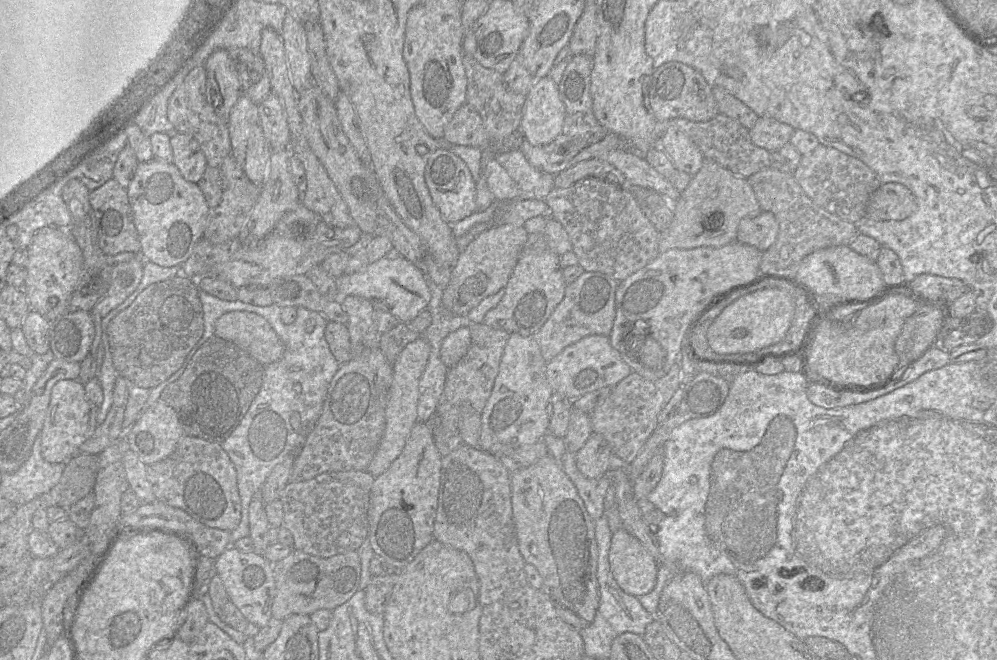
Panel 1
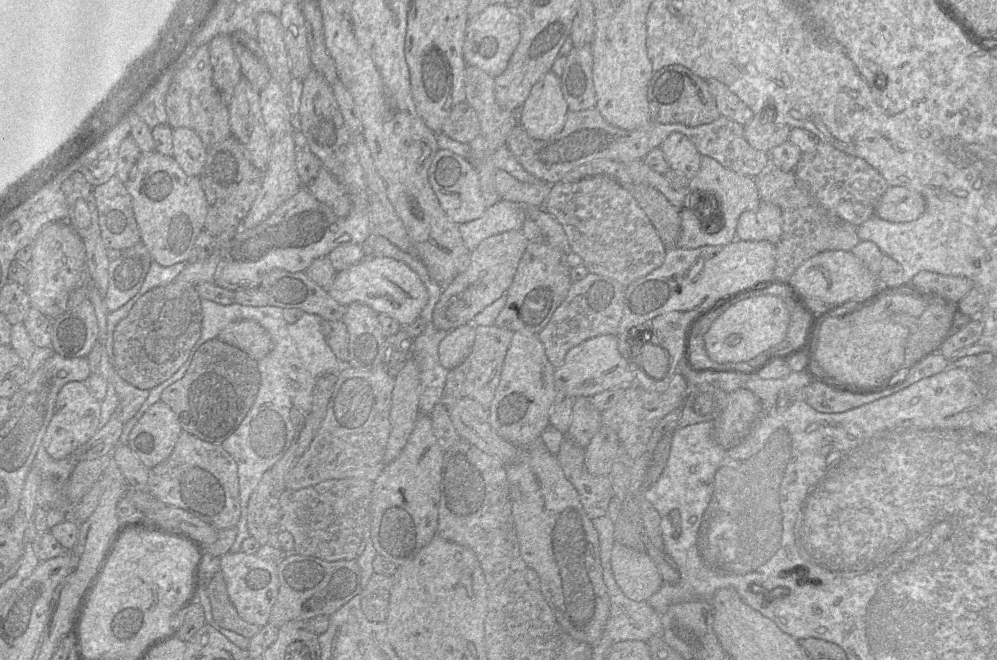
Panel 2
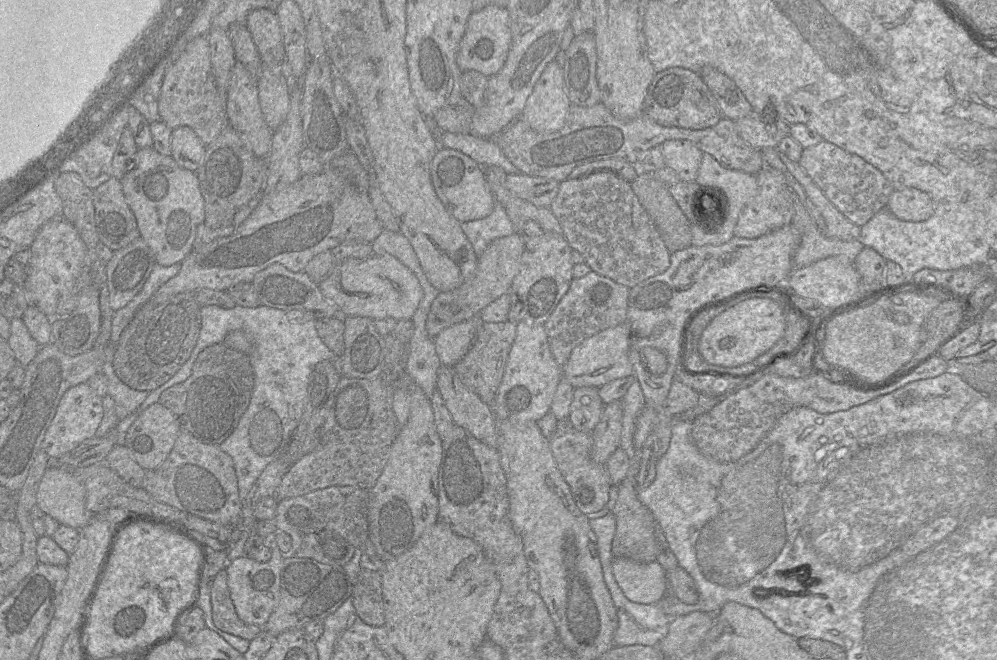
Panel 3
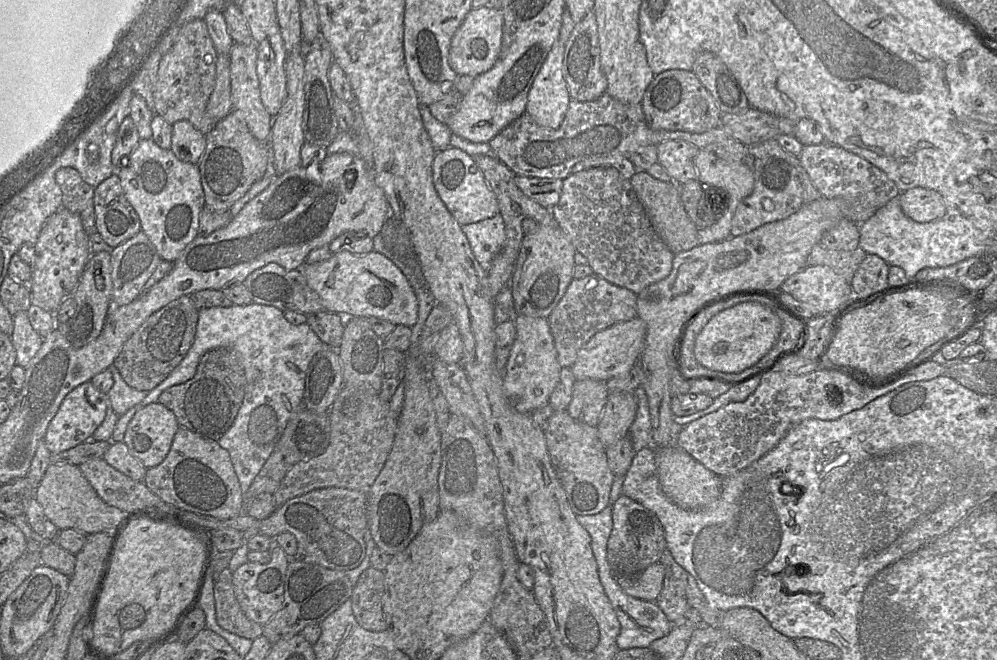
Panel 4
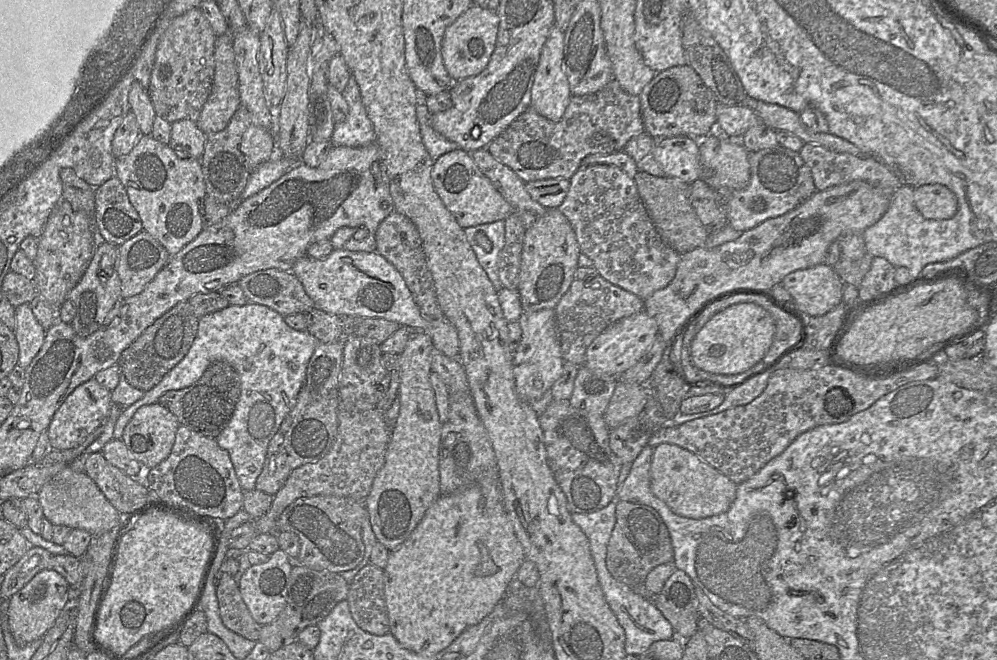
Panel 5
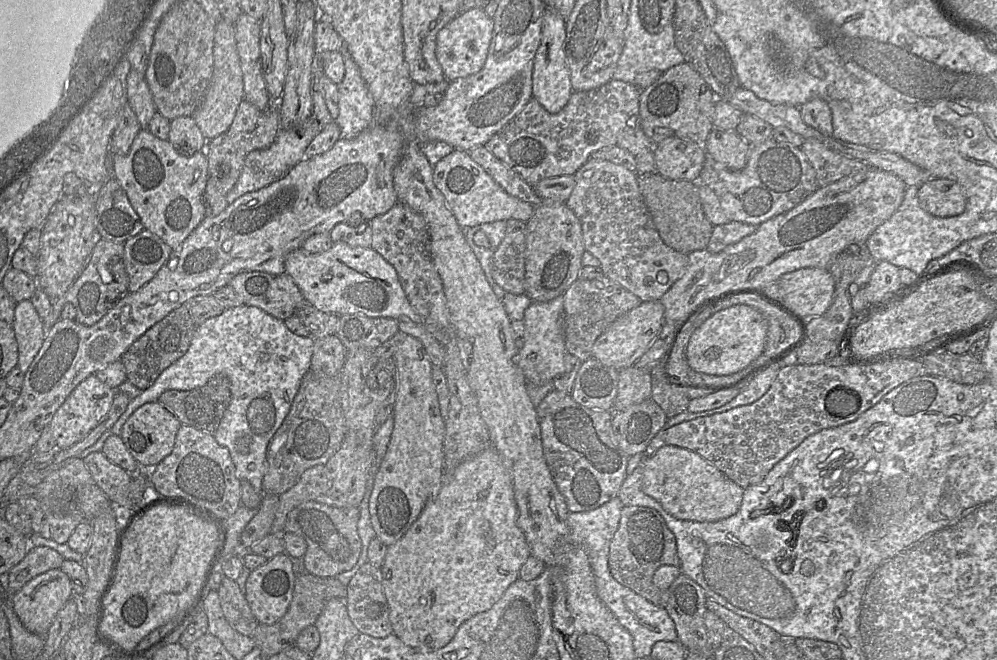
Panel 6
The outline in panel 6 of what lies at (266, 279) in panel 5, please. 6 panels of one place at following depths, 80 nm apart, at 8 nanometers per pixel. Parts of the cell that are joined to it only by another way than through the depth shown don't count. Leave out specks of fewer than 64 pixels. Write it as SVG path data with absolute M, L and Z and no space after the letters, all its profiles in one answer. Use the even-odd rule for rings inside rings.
M243 272L233 277L228 285L242 298L243 304L256 306L282 321L291 317L296 306L305 301L296 283L286 273Z

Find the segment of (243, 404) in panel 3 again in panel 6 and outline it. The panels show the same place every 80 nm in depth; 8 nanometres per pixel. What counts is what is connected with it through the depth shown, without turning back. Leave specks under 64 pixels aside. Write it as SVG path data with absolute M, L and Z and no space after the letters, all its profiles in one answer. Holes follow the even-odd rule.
M215 374L205 385L192 390L166 390L158 401L173 413L181 424L214 434L231 401L231 383L225 374Z

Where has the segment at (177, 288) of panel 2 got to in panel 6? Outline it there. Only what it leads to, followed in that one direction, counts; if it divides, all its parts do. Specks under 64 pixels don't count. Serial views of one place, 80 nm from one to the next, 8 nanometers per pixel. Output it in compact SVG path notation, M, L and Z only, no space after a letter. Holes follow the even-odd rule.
M186 304L171 311L148 329L122 355L121 362L125 367L128 381L140 390L149 388L166 368L187 352L195 330L196 325Z

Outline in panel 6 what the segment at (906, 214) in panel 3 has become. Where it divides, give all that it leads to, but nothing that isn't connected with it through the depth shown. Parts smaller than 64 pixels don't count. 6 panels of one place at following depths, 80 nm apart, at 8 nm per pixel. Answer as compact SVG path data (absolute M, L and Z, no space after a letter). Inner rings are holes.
M931 178L918 188L917 195L921 207L940 218L960 215L966 207L962 186L946 178Z

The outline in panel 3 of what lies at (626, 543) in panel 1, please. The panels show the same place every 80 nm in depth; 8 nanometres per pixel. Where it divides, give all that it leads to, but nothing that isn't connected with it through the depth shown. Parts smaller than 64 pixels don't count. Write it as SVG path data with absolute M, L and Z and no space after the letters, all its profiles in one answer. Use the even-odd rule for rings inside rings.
M614 557L612 569L619 587L630 601L657 604L668 593L667 574L658 561L641 563Z

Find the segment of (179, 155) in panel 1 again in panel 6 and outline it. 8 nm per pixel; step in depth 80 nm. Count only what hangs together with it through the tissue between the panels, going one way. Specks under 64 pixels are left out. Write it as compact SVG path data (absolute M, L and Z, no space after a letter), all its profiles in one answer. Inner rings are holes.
M180 116L170 121L168 141L179 154L185 156L201 150L206 151L208 142L192 116Z

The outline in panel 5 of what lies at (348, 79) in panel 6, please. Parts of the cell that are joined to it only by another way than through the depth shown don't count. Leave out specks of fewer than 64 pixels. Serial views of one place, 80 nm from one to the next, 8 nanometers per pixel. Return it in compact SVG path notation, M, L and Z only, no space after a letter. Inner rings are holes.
M350 77L341 92L348 104L348 115L343 122L335 123L330 142L333 146L358 148L375 143L373 125L362 103L359 86L354 77Z

